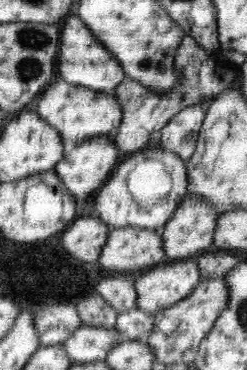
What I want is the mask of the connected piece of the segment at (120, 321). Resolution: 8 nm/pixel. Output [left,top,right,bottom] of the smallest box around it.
[115,306,154,344]

